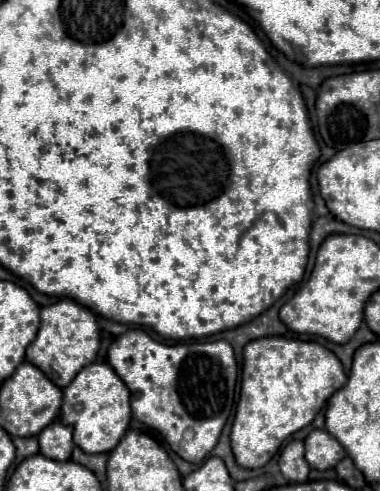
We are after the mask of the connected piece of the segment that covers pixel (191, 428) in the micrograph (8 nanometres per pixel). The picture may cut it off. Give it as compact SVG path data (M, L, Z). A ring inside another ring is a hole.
M128 330L108 348L108 364L132 392L136 420L158 430L170 448L188 462L202 462L216 446L234 404L238 364L230 342L162 344L144 330Z

